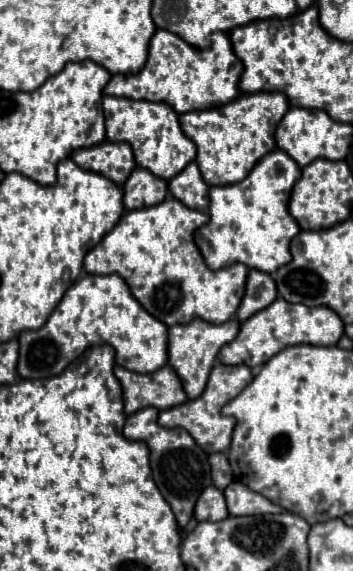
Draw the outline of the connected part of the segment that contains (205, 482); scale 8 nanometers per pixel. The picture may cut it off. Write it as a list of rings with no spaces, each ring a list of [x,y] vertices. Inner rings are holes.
[[[155,408],[139,410],[139,412],[131,414],[131,416],[127,416],[123,434],[129,440],[141,440],[141,442],[145,442],[149,446],[153,480],[159,486],[165,500],[169,502],[169,506],[173,508],[173,514],[175,514],[179,526],[185,528],[187,522],[193,516],[193,508],[195,508],[195,502],[197,502],[199,494],[207,486],[211,486],[209,456],[191,438],[191,434],[187,430],[183,430],[183,428],[163,428],[163,426],[159,426],[157,416],[159,416],[159,410],[155,410]],[[173,446],[175,446],[175,450],[173,450]]]

